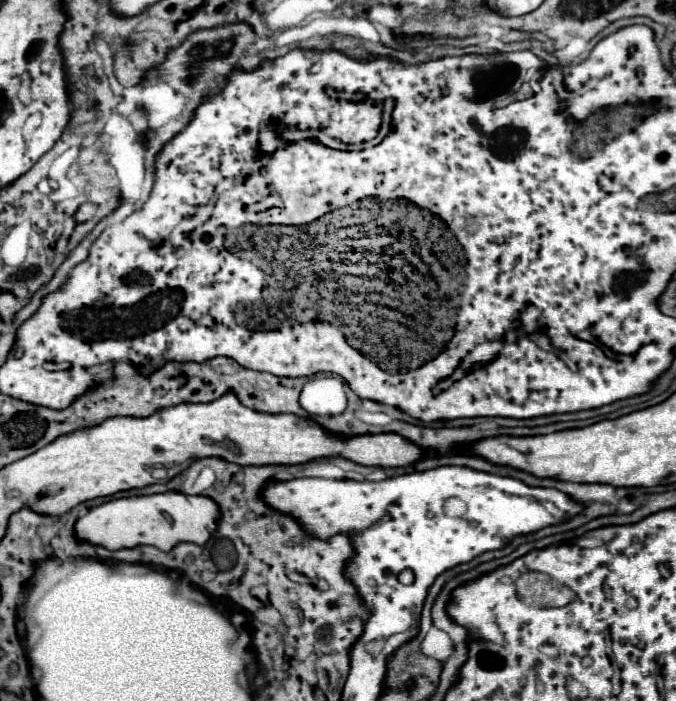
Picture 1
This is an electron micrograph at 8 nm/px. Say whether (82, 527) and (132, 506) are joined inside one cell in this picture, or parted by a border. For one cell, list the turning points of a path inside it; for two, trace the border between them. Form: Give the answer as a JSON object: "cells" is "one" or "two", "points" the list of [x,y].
{"cells":"one","points":[[102,520]]}

